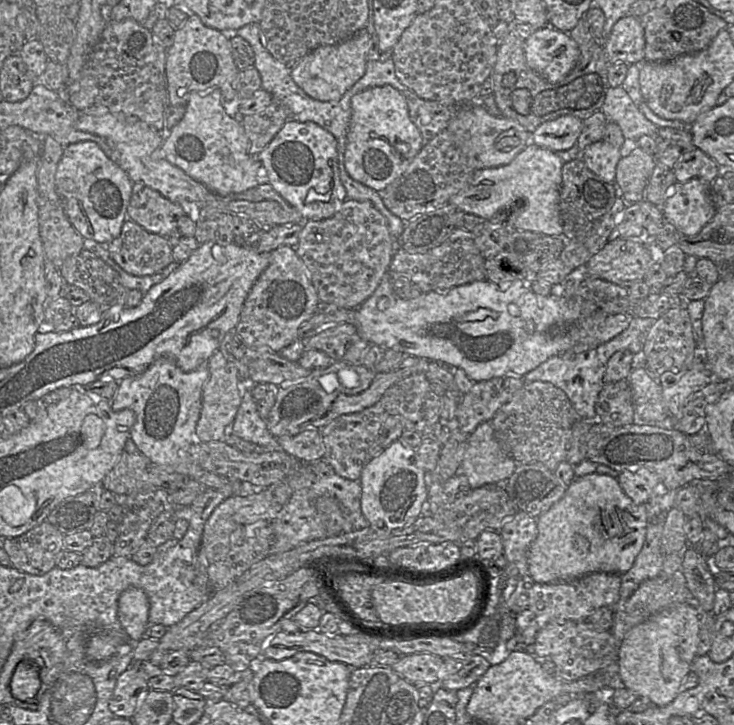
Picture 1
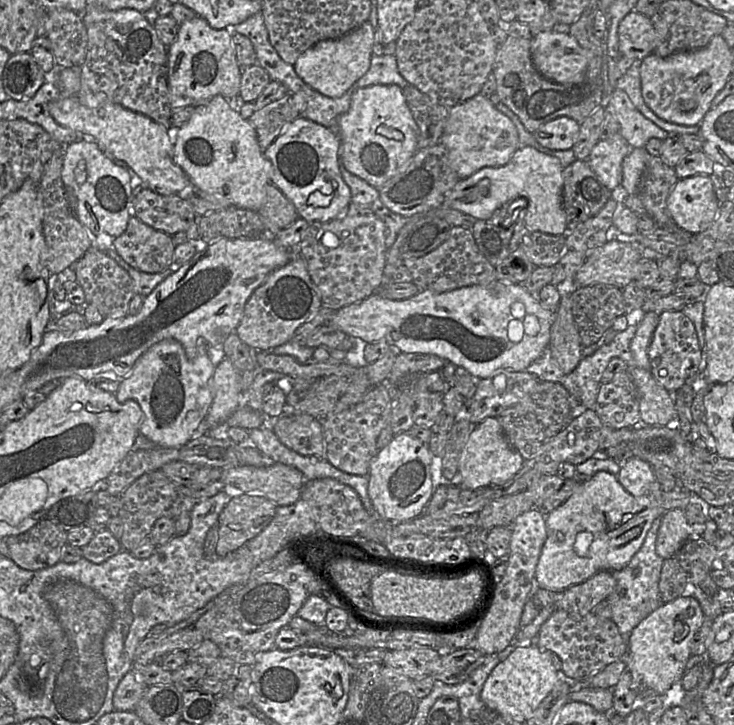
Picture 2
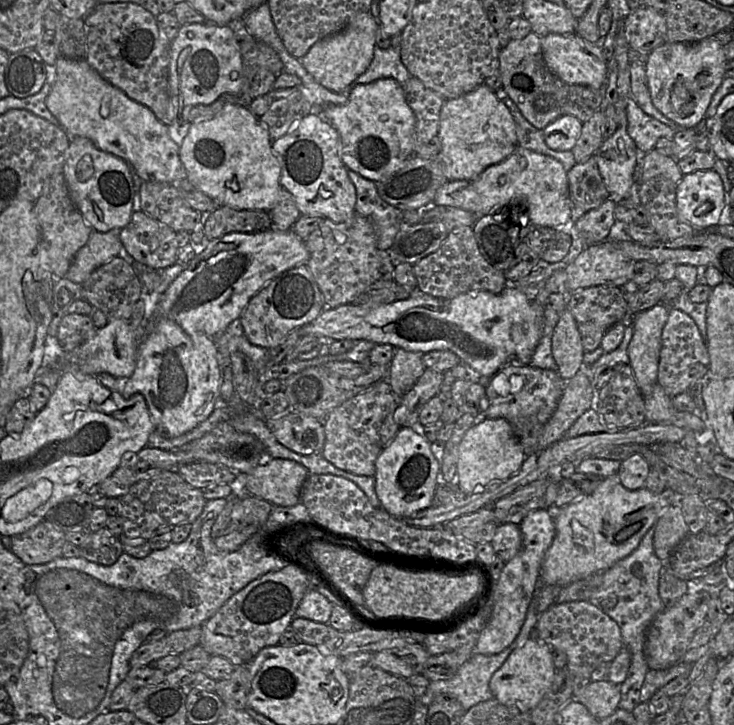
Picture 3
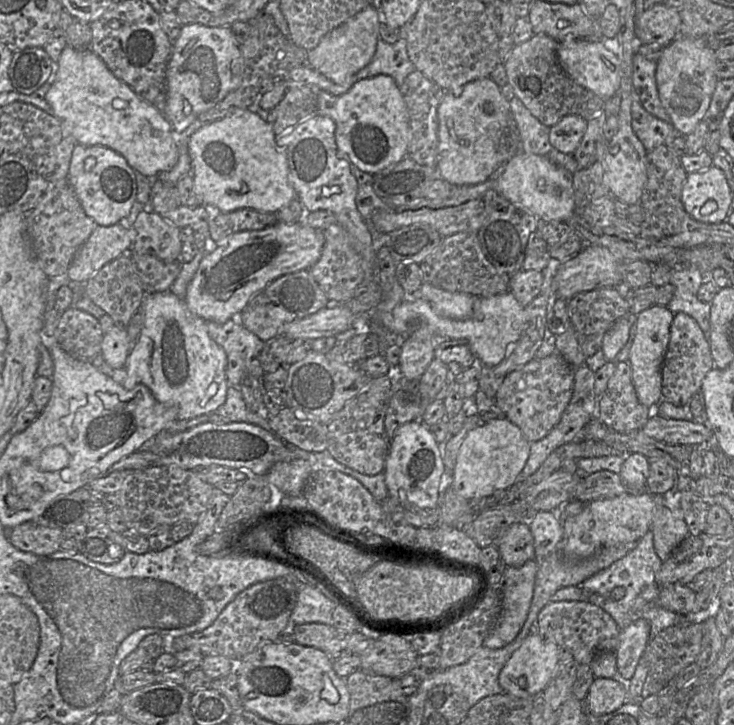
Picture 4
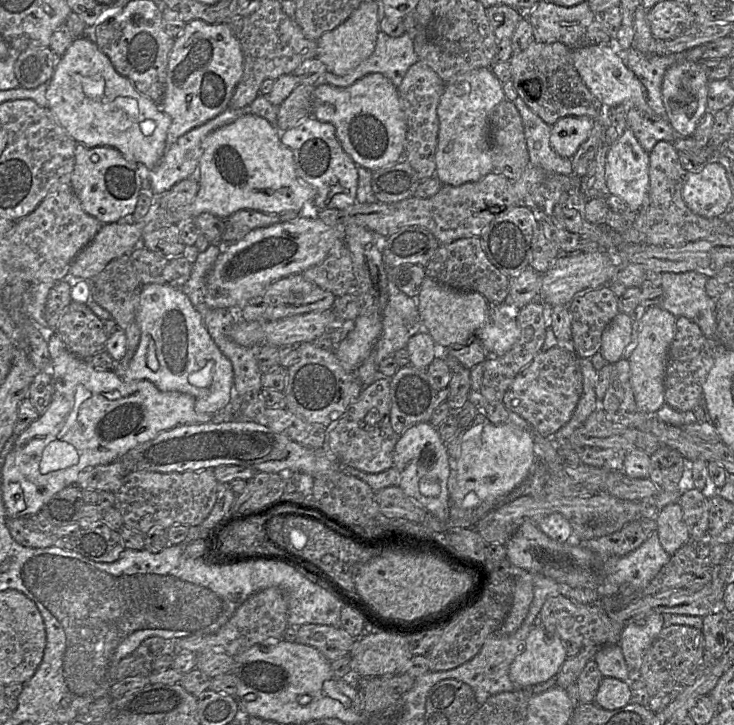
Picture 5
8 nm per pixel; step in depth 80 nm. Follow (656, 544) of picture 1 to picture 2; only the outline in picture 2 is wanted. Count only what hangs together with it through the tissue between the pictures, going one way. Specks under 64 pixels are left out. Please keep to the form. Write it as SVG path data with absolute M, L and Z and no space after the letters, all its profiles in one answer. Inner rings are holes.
M658 517L653 521L641 548L628 565L622 570L612 571L616 586L607 601L612 610L611 620L617 625L626 642L633 629L663 604L659 592L659 580L664 559L656 552L656 539L660 524L661 517Z

